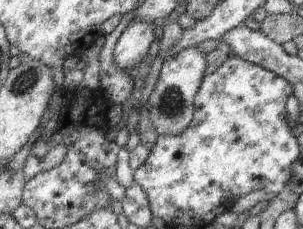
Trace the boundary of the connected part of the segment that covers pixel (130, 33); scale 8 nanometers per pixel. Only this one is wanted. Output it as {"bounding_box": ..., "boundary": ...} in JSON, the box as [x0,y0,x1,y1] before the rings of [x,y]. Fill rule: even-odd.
{"bounding_box":[113,21,156,68],"boundary":[[[131,21],[116,41],[113,55],[119,68],[138,66],[149,54],[150,45],[156,40],[155,26],[150,21]]]}

